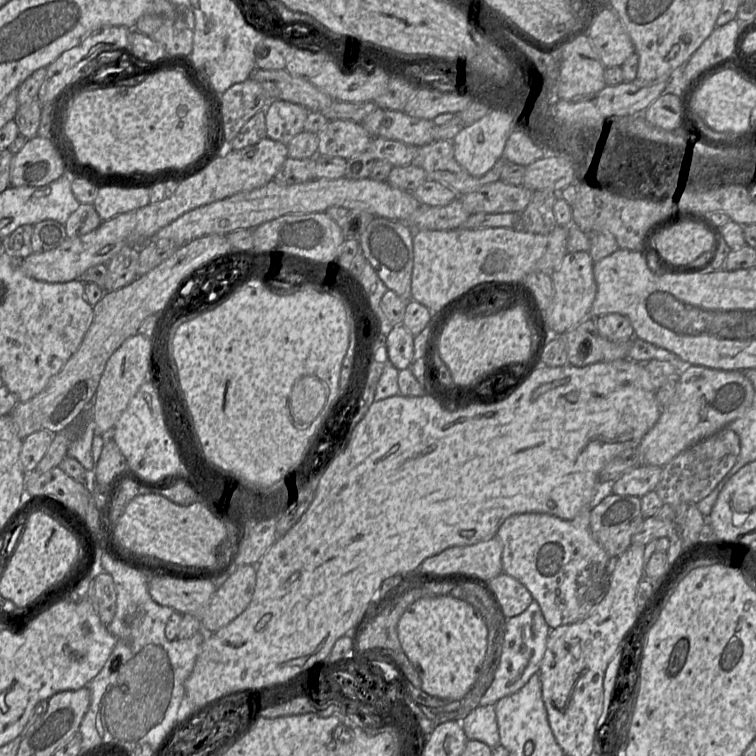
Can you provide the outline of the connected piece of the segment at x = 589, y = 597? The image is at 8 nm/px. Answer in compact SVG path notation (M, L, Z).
M591 508L582 509L571 520L546 513L514 514L496 533L502 544L503 572L528 589L551 629L586 618L607 590L614 559L593 536L590 514Z

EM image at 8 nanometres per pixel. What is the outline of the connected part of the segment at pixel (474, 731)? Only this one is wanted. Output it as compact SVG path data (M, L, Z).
M495 705L478 706L461 721L468 740L477 740L494 748L500 745Z

